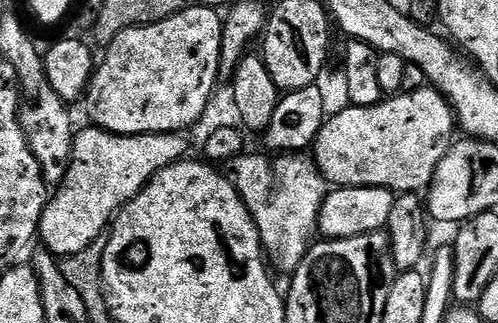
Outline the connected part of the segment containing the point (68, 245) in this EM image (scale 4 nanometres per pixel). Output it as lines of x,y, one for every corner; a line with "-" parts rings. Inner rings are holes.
88,125
85,131
77,130
72,141
70,169
60,186
51,192
40,218
38,239
43,250
57,257
82,253
86,245
101,238
109,230
110,224
120,214
121,207
127,205
162,169
181,162
188,151
187,134
150,133
149,135
115,135
95,125

